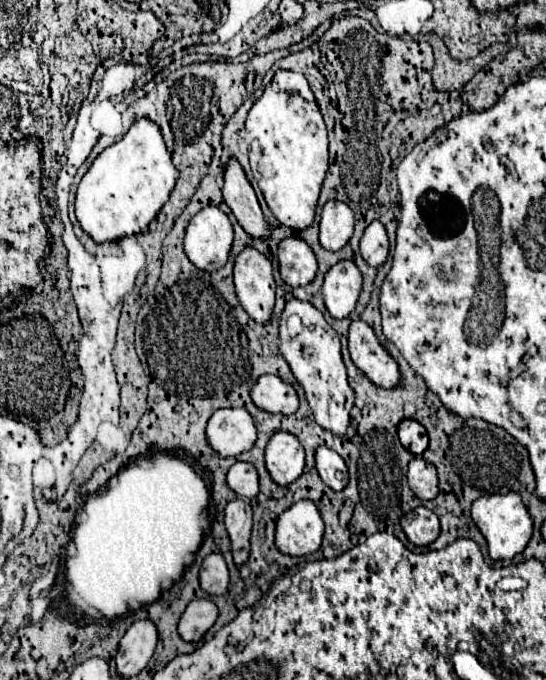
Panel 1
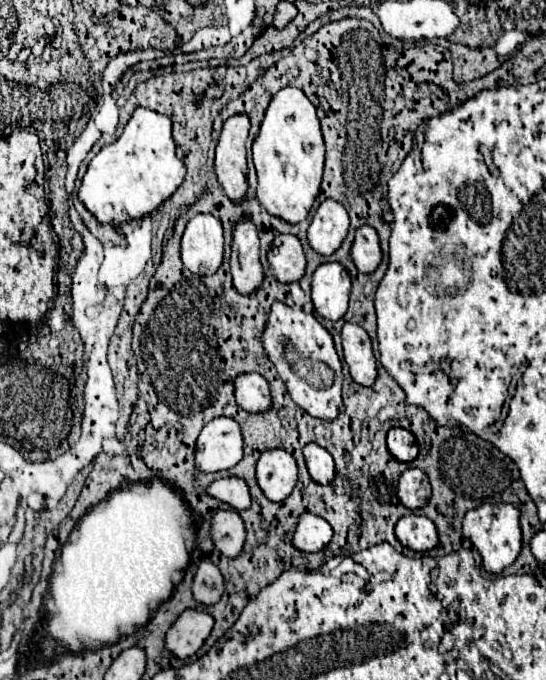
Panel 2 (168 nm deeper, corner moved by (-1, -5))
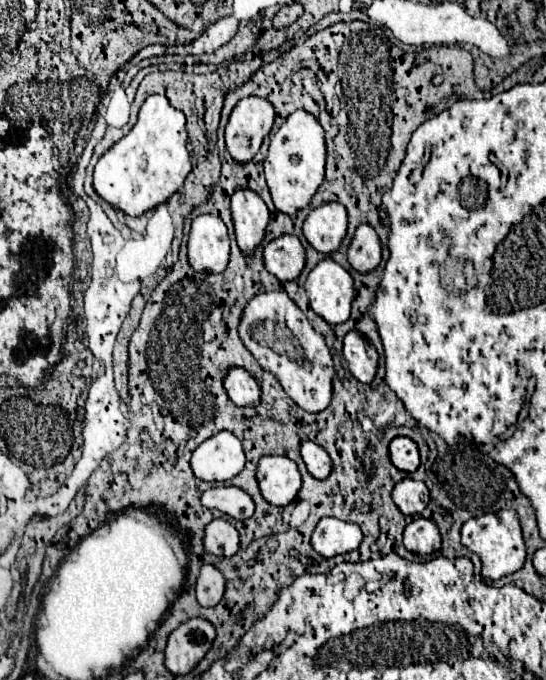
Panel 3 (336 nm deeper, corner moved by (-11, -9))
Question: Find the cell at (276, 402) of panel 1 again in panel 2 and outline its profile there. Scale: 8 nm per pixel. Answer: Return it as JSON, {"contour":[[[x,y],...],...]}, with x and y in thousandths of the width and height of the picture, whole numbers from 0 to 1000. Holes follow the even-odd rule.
{"contour":[[[438,550],[427,562],[434,597],[452,606],[485,606],[496,597],[493,565],[478,550]]]}

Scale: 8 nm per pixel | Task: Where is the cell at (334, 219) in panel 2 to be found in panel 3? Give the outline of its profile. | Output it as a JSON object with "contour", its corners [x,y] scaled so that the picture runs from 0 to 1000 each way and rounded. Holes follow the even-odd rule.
{"contour":[[[599,297],[577,306],[555,329],[555,344],[581,371],[588,374],[617,371],[636,344],[632,303],[621,297]]]}

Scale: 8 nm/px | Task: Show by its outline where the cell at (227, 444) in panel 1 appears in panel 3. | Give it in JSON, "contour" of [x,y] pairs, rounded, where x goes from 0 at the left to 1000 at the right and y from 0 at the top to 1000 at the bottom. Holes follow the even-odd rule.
{"contour":[[[397,635],[364,653],[350,671],[353,697],[379,709],[416,709],[449,685],[449,665],[441,647],[427,635]]]}

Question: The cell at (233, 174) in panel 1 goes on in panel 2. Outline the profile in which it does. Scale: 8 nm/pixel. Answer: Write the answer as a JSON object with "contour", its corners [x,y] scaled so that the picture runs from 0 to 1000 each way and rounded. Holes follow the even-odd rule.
{"contour":[[[427,168],[408,179],[397,209],[394,253],[412,285],[441,297],[452,285],[452,200],[460,176],[452,168]]]}

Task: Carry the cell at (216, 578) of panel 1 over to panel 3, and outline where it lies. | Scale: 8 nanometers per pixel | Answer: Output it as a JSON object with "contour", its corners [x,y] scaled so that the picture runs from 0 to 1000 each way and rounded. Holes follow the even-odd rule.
{"contour":[[[386,829],[372,832],[361,850],[361,885],[375,894],[390,894],[408,882],[408,874],[412,874],[408,844]]]}

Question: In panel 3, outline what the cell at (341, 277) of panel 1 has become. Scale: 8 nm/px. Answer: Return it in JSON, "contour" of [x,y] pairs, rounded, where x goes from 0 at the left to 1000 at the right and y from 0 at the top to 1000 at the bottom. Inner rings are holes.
{"contour":[[[588,382],[562,409],[562,432],[570,453],[603,476],[625,476],[643,462],[650,421],[643,403],[614,382]]]}

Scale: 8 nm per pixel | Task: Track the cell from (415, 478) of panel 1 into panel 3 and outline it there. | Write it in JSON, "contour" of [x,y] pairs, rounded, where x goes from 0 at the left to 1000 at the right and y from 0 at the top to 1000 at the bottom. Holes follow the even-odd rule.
{"contour":[[[742,703],[723,712],[720,735],[738,756],[771,756],[786,741],[786,718],[775,706]]]}

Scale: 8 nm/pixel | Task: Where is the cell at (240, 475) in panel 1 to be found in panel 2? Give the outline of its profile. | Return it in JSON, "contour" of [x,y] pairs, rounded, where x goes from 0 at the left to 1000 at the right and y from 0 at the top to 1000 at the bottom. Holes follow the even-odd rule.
{"contour":[[[430,700],[386,709],[375,724],[383,729],[419,741],[427,750],[449,750],[449,747],[460,744],[460,729],[456,729],[452,712],[441,703],[430,703]]]}

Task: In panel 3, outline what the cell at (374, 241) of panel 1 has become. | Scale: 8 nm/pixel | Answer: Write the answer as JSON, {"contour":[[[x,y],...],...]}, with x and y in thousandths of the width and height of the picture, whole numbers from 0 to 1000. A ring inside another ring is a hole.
{"contour":[[[661,329],[650,341],[650,350],[639,362],[639,388],[661,400],[683,400],[694,388],[698,388],[698,353],[687,341],[687,335],[679,335],[676,329]]]}

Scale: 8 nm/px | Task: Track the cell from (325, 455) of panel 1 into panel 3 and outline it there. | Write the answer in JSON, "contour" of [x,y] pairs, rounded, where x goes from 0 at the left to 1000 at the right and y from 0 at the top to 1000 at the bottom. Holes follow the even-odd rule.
{"contour":[[[555,650],[551,656],[551,671],[555,671],[555,679],[566,691],[566,697],[581,706],[595,706],[606,691],[610,691],[610,679],[603,674],[603,668],[577,650]]]}

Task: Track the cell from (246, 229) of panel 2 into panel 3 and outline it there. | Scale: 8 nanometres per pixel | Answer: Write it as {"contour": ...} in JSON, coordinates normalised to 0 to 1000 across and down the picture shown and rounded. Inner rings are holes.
{"contour":[[[434,279],[423,291],[423,318],[441,371],[460,379],[485,347],[493,309],[463,279]]]}

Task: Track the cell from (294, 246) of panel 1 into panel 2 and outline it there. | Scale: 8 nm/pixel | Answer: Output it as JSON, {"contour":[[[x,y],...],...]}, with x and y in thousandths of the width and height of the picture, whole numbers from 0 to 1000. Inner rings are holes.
{"contour":[[[515,344],[496,356],[489,382],[496,403],[518,418],[551,412],[559,403],[559,371],[548,350],[537,344]]]}

